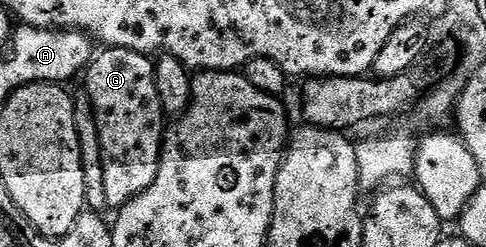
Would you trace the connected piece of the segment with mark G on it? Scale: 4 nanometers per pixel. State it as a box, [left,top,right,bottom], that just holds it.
[86,47,166,209]

